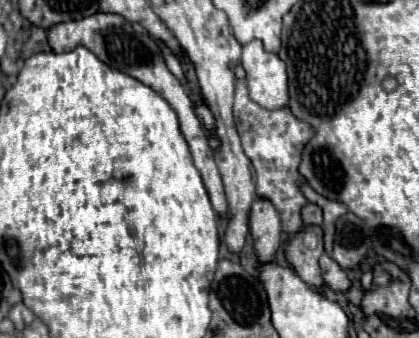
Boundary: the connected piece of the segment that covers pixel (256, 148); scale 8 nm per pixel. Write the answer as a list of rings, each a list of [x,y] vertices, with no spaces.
[[[243,79],[237,81],[235,95],[237,95],[237,131],[241,135],[245,155],[257,169],[257,187],[261,187],[257,189],[257,195],[269,199],[277,207],[277,211],[281,213],[281,227],[285,229],[285,233],[297,233],[299,229],[303,229],[299,211],[307,203],[303,193],[297,189],[297,183],[303,181],[303,177],[299,177],[297,167],[303,145],[313,137],[313,129],[305,121],[299,121],[289,111],[289,107],[267,111],[257,103],[253,103],[247,95],[247,85]]]

